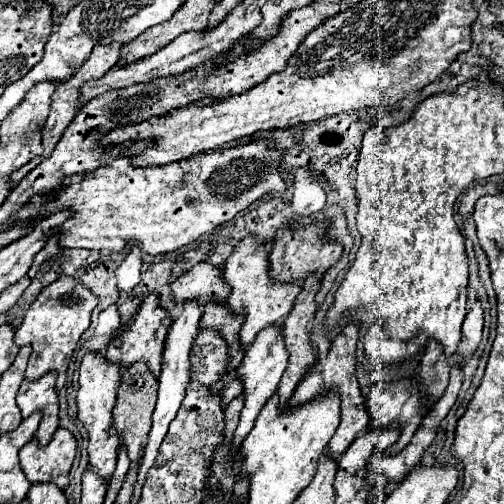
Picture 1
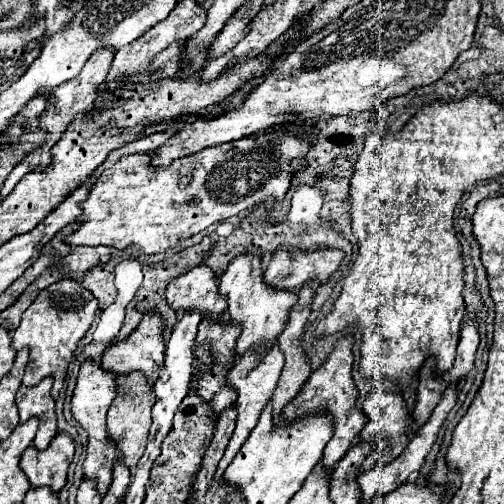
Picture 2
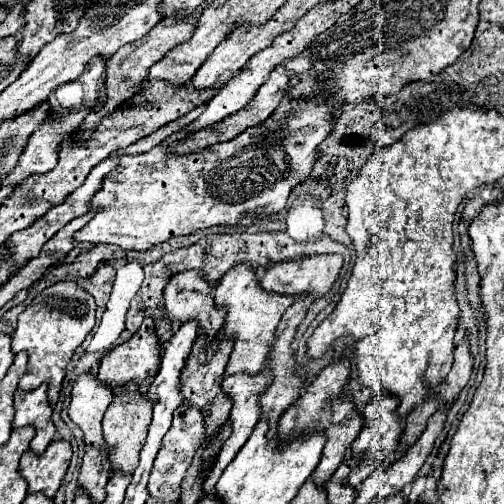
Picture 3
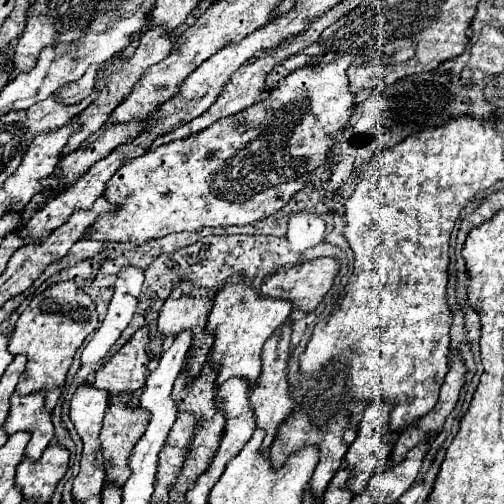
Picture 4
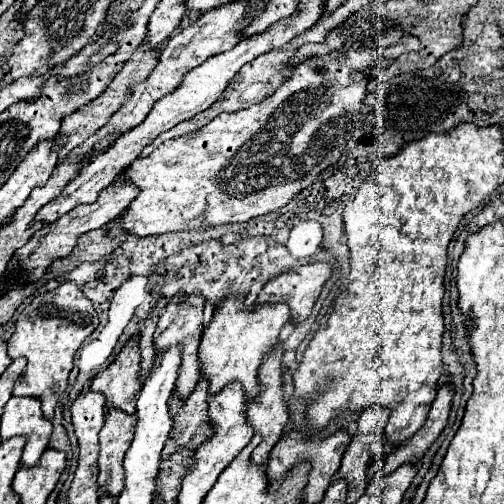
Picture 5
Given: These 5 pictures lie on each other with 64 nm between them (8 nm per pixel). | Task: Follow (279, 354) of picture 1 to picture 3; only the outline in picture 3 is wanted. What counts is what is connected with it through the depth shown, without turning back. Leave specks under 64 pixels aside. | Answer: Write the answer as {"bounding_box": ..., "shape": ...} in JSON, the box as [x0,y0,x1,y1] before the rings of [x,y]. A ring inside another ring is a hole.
{"bounding_box":[200,370,268,498],"shape":[[[262,370],[260,374],[256,374],[256,376],[248,376],[248,374],[242,374],[242,372],[240,372],[240,374],[236,374],[236,376],[228,376],[228,378],[222,380],[222,392],[232,400],[232,410],[230,410],[232,434],[230,434],[230,438],[224,442],[224,446],[222,446],[222,450],[220,450],[220,456],[216,456],[214,466],[210,468],[208,476],[204,478],[200,498],[206,498],[206,496],[212,492],[212,488],[216,486],[216,480],[222,476],[224,468],[230,464],[230,460],[234,460],[236,452],[246,444],[248,436],[252,434],[254,426],[258,424],[258,420],[260,420],[260,410],[256,408],[256,394],[260,392],[260,388],[264,388],[264,380],[268,380],[268,372],[264,372],[264,370]]]}

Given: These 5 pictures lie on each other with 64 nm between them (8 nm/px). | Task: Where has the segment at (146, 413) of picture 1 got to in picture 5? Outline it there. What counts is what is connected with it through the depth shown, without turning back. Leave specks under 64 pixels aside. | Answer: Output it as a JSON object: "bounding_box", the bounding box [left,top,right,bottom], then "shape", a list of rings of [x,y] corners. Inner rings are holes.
{"bounding_box":[98,410,136,496],"shape":[[[112,410],[100,430],[100,456],[98,456],[98,488],[100,494],[120,496],[124,484],[122,460],[132,442],[136,414]]]}

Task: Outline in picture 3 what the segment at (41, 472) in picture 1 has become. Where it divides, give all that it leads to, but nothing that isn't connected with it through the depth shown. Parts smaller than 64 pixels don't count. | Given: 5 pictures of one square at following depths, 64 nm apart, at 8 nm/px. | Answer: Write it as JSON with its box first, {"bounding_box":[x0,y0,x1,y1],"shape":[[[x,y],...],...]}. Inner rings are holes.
{"bounding_box":[20,440,72,498],"shape":[[[64,440],[52,442],[40,456],[30,450],[24,452],[20,458],[20,476],[28,482],[28,494],[44,492],[48,498],[54,498],[66,476],[70,458],[72,448]]]}

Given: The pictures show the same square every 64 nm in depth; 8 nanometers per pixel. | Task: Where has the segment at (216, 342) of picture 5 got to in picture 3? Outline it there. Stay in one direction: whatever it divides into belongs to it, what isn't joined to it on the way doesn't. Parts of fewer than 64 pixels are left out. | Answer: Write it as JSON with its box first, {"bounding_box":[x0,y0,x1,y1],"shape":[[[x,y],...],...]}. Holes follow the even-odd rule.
{"bounding_box":[214,264,296,378],"shape":[[[240,264],[224,274],[224,278],[218,282],[216,292],[214,292],[216,308],[226,310],[226,318],[224,318],[224,326],[222,326],[224,338],[232,338],[232,342],[234,342],[232,354],[230,354],[226,370],[224,370],[224,378],[238,374],[238,372],[246,372],[250,376],[262,372],[268,344],[276,336],[276,326],[278,326],[282,314],[286,312],[286,308],[292,306],[294,300],[296,300],[294,296],[266,294],[258,284],[256,274],[246,264]]]}

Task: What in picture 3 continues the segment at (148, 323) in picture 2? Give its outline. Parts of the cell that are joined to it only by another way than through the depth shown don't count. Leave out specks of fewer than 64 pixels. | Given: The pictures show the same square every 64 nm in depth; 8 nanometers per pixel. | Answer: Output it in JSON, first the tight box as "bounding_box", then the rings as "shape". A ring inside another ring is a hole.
{"bounding_box":[98,318,160,390],"shape":[[[144,318],[142,326],[128,342],[112,348],[102,358],[100,370],[98,370],[98,382],[106,384],[110,388],[124,386],[128,382],[136,382],[144,390],[144,386],[148,386],[152,382],[152,376],[156,374],[158,364],[160,364],[160,342],[158,342],[158,336],[154,334],[154,322],[152,322],[152,318]]]}

